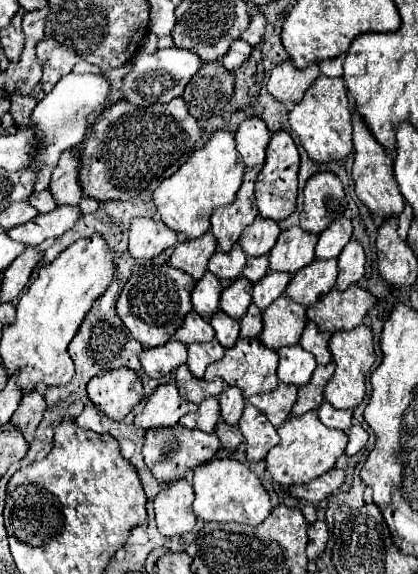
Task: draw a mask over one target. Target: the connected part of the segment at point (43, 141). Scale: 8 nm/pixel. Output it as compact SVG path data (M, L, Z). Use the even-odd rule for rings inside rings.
M70 72L54 86L52 92L48 92L44 96L42 102L38 102L38 106L34 108L34 112L30 116L30 130L38 138L38 144L32 154L32 166L30 166L36 172L36 184L34 184L36 192L46 190L52 170L56 168L56 164L60 160L60 154L82 142L86 126L88 126L88 116L94 112L102 114L106 110L104 104L108 100L110 92L112 92L112 88L110 88L110 80L106 74L102 74L102 72L100 74Z

